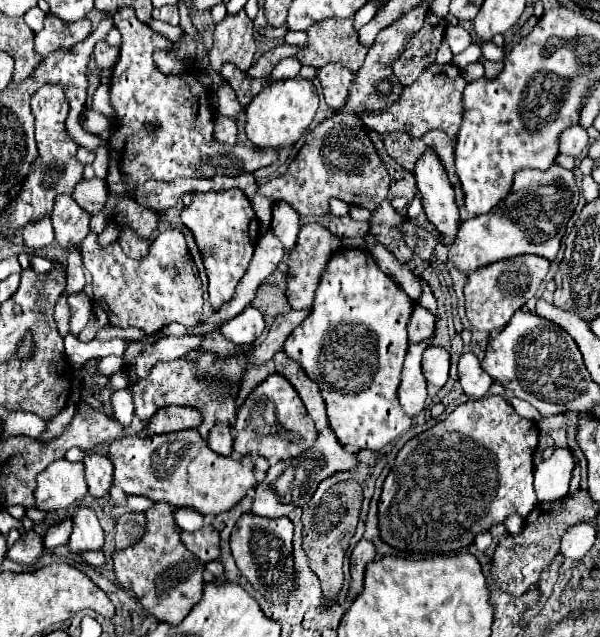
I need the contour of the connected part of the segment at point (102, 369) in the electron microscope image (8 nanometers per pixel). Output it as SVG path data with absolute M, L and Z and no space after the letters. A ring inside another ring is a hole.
M108 355L108 357L100 359L100 363L98 363L98 373L100 375L112 375L120 369L122 369L122 359L116 357L116 355Z

